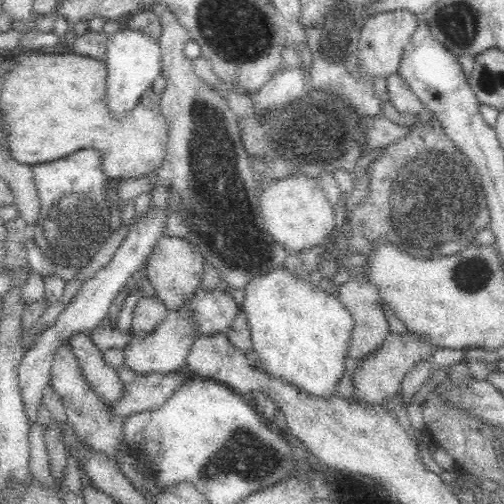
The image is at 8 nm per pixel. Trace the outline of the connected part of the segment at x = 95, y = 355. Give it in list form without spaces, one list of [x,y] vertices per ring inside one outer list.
[[[80,332],[80,334],[74,334],[74,336],[66,338],[64,343],[72,345],[89,386],[97,392],[98,397],[104,401],[108,408],[114,407],[122,399],[126,385],[120,380],[118,370],[104,361],[104,353],[92,342],[91,335]]]

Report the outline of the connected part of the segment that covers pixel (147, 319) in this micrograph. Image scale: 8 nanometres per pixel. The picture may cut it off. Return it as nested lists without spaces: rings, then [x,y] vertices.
[[[143,296],[133,311],[133,321],[130,331],[137,338],[146,338],[162,324],[169,310],[156,296]]]

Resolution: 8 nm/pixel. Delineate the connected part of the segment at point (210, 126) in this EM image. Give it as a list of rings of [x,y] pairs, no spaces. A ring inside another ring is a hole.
[[[152,4],[150,9],[156,13],[161,24],[161,74],[166,78],[166,84],[159,96],[159,103],[168,127],[165,157],[156,170],[157,176],[150,194],[160,186],[171,188],[166,236],[186,239],[198,249],[206,265],[213,267],[220,274],[220,278],[228,282],[228,290],[236,288],[244,291],[244,286],[250,278],[268,274],[270,270],[283,266],[288,251],[268,234],[264,226],[259,209],[258,184],[252,179],[251,162],[242,145],[238,117],[228,103],[217,95],[217,91],[192,69],[192,60],[184,54],[184,47],[189,42],[186,31],[182,29],[172,10],[161,4]]]

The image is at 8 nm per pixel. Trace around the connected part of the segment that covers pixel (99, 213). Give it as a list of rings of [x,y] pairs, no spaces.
[[[85,148],[58,160],[34,165],[31,169],[42,218],[29,229],[30,238],[56,266],[85,267],[112,233],[108,217],[109,180],[102,170],[101,154],[96,149]]]

